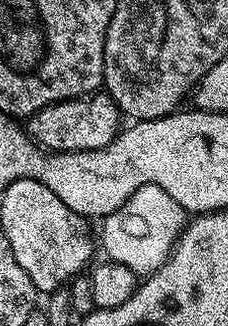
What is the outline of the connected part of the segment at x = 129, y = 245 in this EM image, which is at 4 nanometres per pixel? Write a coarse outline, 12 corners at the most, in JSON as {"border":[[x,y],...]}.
{"border":[[140,186],[101,221],[100,248],[139,278],[160,270],[186,209]]}

